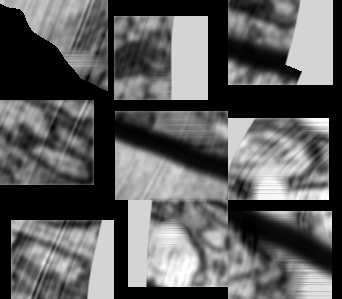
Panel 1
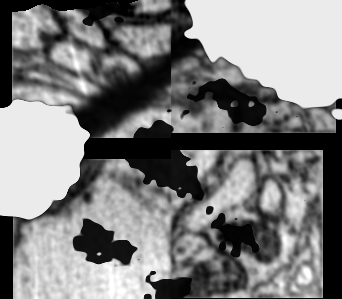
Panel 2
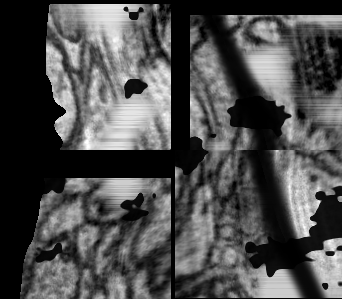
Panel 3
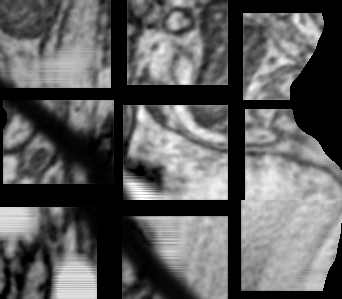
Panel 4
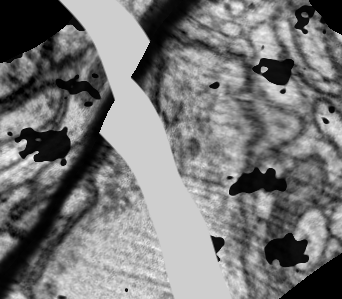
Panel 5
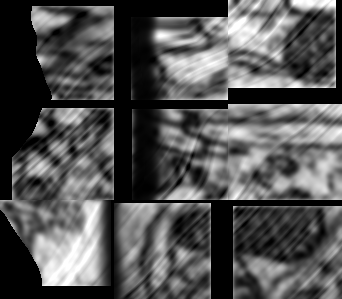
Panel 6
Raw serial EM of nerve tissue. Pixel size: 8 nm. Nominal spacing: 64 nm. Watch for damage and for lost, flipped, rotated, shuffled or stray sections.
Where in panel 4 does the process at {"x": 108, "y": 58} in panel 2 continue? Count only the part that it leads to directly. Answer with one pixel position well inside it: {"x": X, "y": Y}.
{"x": 40, "y": 149}

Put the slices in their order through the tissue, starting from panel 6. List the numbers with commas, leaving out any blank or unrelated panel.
6, 4, 3, 2, 1, 5

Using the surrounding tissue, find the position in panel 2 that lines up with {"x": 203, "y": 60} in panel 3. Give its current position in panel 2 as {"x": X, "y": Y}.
{"x": 197, "y": 63}

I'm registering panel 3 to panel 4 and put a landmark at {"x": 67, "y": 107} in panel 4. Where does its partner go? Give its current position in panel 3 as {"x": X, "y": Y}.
{"x": 208, "y": 82}

